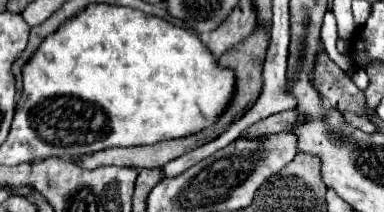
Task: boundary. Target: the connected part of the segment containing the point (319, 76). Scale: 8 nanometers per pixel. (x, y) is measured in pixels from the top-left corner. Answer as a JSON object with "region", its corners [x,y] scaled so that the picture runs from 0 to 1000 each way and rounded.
{"region":[[[849,241],[828,250],[813,401],[880,524],[901,524],[901,514],[922,533],[953,524],[943,429],[911,382],[911,363],[865,278],[854,278]]]}

